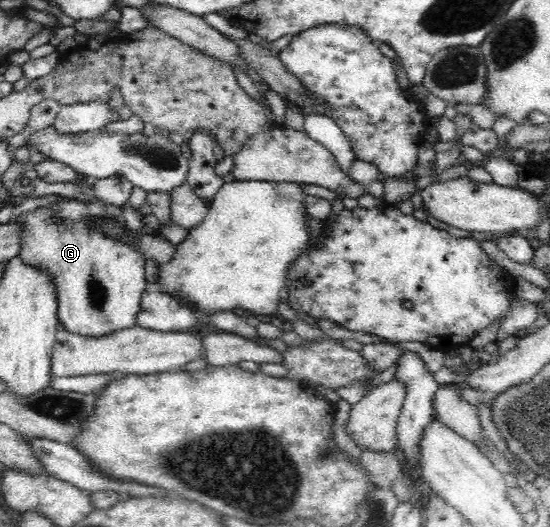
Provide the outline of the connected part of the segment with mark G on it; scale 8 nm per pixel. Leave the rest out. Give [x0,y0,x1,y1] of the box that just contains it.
[17,196,145,338]

